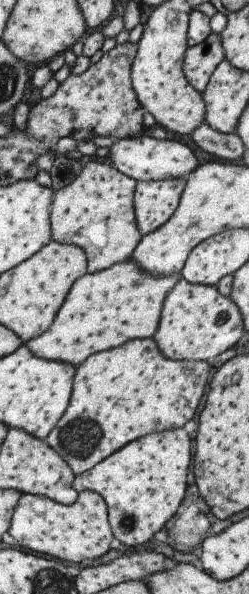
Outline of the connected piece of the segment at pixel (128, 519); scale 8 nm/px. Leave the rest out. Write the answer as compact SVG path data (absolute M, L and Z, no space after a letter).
M183 428L150 433L136 439L105 458L101 463L85 473L75 475L73 489L78 494L84 490L98 493L107 504L109 523L116 543L138 547L152 540L156 533L166 530L167 523L175 517L186 495L189 485L188 469L192 461L192 440Z

